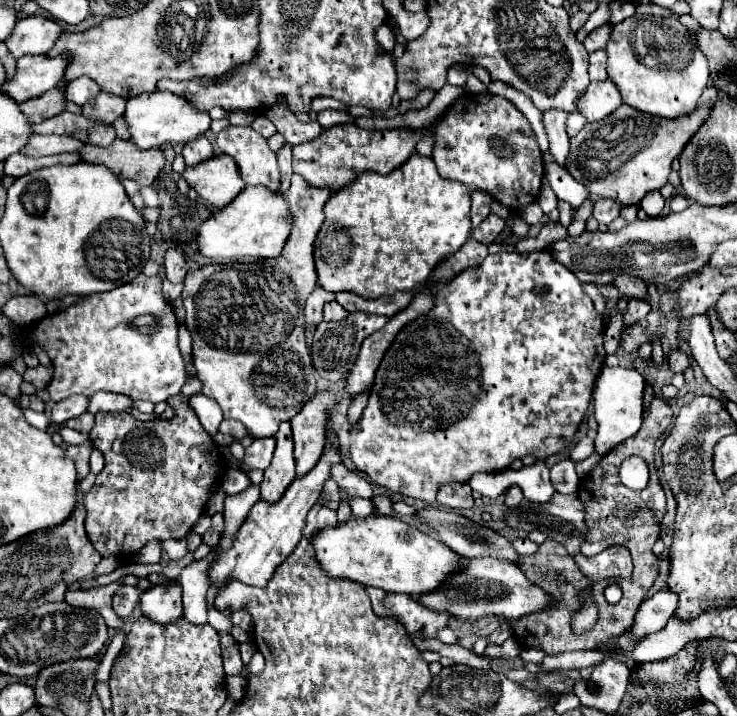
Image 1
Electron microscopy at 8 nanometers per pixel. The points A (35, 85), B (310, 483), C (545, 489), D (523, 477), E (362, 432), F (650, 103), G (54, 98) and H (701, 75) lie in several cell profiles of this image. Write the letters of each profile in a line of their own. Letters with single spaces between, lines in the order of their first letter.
A
B
C D
E
F H
G

